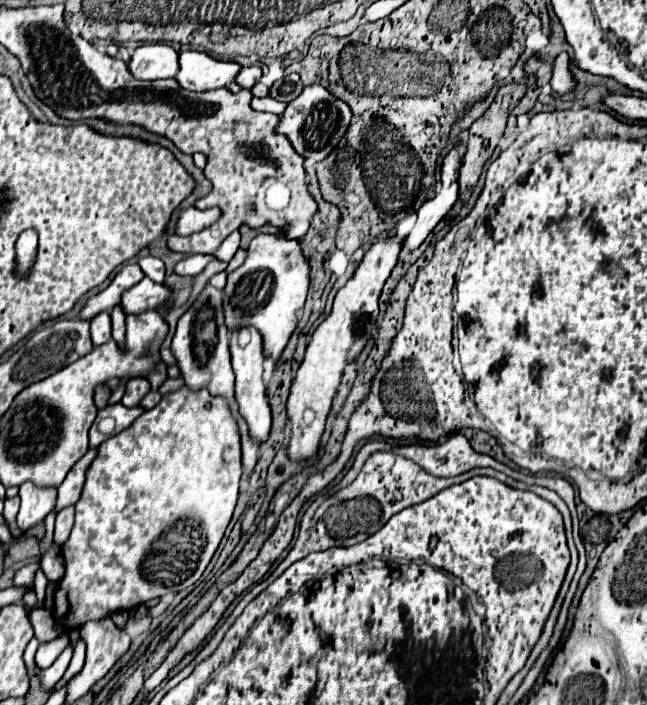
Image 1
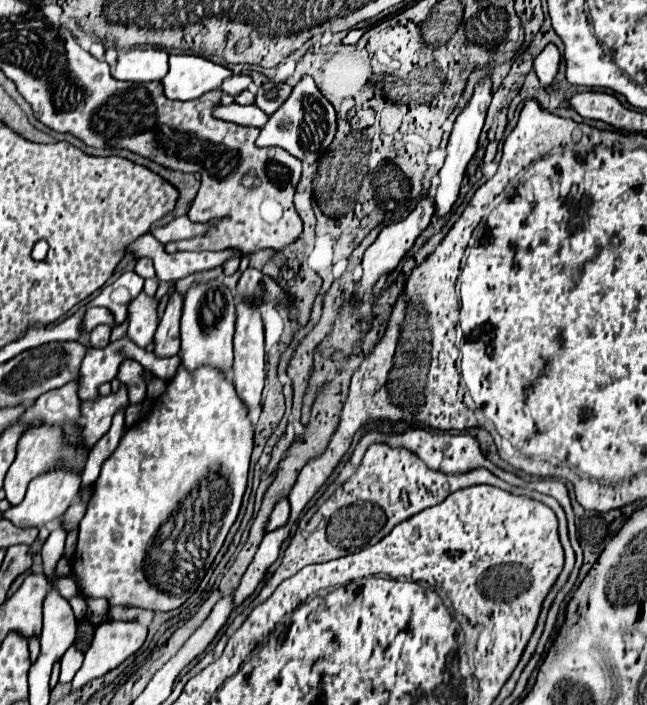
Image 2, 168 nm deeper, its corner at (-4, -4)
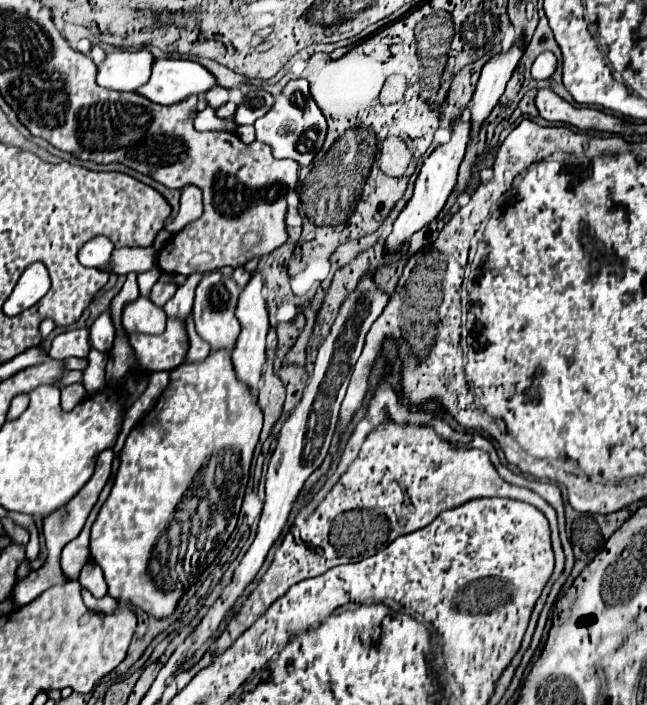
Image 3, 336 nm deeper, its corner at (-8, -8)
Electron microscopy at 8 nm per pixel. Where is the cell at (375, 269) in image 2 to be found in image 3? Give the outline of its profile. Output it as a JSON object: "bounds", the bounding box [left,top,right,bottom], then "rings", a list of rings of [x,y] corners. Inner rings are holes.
{"bounds":[384,122,470,254],"rings":[[[456,122],[454,128],[452,128],[452,138],[448,144],[444,146],[438,146],[422,164],[422,170],[416,178],[416,186],[414,186],[414,196],[410,198],[410,202],[406,204],[406,208],[400,212],[400,216],[396,218],[394,222],[394,228],[392,232],[388,234],[386,242],[384,242],[384,250],[388,254],[396,254],[402,250],[402,246],[412,238],[414,232],[418,232],[420,228],[428,226],[432,220],[436,220],[436,216],[440,214],[440,210],[444,208],[450,192],[454,190],[456,186],[456,174],[458,174],[458,166],[464,158],[464,152],[466,152],[466,144],[470,140],[470,124],[464,122]]]}

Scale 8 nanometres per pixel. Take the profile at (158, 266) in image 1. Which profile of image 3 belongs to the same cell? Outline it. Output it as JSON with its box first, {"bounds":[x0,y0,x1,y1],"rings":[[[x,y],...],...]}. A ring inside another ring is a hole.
{"bounds":[112,246,158,274],"rings":[[[154,246],[146,248],[118,248],[112,254],[112,272],[116,274],[128,274],[128,272],[148,272],[156,266],[156,254],[158,250]]]}

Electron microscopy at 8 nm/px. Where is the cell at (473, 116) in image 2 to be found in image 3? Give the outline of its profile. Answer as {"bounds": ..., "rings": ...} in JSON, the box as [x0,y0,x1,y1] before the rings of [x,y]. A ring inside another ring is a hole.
{"bounds":[468,44,524,136],"rings":[[[514,44],[508,54],[500,54],[500,56],[494,56],[492,60],[488,60],[480,72],[480,78],[478,78],[478,84],[476,84],[476,90],[474,90],[474,96],[468,104],[470,108],[470,134],[476,136],[484,124],[484,120],[490,116],[492,108],[498,104],[500,96],[504,94],[504,88],[522,56],[524,48],[522,44]]]}

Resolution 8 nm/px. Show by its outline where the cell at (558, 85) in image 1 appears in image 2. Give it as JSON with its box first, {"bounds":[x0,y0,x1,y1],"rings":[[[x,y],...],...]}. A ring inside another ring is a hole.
{"bounds":[534,44,560,86],"rings":[[[548,44],[536,58],[534,58],[534,72],[542,86],[548,86],[558,72],[560,66],[560,52],[554,44]]]}

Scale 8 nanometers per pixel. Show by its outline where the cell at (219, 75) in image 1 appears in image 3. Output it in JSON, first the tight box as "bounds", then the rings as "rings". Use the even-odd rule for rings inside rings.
{"bounds":[138,58,216,106],"rings":[[[162,58],[156,60],[148,84],[140,86],[138,92],[148,96],[148,100],[170,106],[190,98],[192,94],[204,94],[214,86],[216,76],[198,62]]]}

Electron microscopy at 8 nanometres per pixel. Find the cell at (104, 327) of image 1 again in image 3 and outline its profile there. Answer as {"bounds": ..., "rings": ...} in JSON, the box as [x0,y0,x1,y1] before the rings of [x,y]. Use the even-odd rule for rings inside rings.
{"bounds":[90,312,114,352],"rings":[[[104,312],[90,326],[90,344],[100,352],[110,352],[112,342],[114,342],[114,324],[110,320],[110,314]]]}

